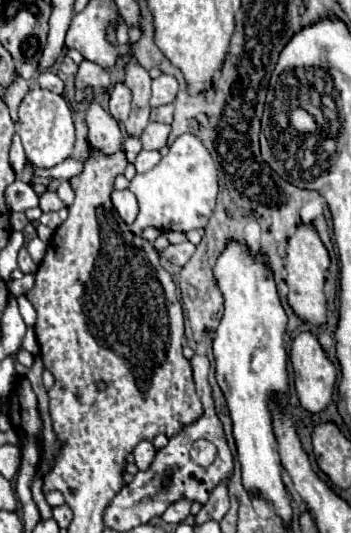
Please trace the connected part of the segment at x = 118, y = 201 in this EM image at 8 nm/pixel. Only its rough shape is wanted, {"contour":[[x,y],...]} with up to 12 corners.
{"contour":[[114,190],[112,204],[130,226],[138,202],[130,190]]}

